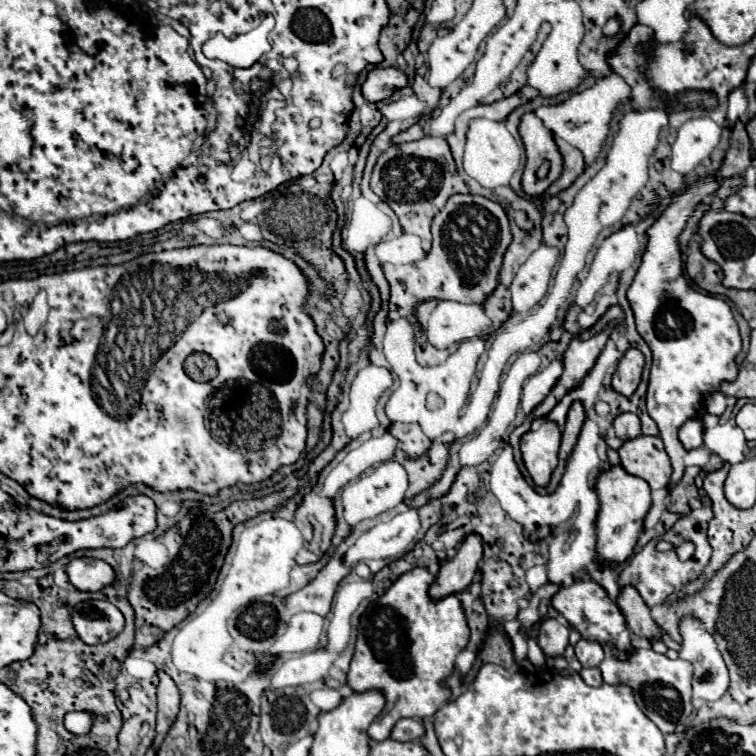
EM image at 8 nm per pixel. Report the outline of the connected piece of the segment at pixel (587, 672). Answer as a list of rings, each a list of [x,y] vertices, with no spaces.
[[[584,668],[578,672],[582,676],[582,680],[588,684],[588,686],[600,686],[602,684],[602,674],[598,668]]]

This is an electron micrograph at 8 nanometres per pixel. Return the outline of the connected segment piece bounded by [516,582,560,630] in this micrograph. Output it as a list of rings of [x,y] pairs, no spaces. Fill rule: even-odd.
[[[548,582],[546,586],[542,586],[538,592],[534,592],[534,594],[530,596],[528,608],[526,608],[526,610],[520,610],[518,616],[516,616],[516,620],[520,622],[520,626],[522,626],[524,630],[530,630],[534,624],[546,620],[550,600],[552,600],[552,596],[558,592],[558,588],[560,588],[560,586]]]

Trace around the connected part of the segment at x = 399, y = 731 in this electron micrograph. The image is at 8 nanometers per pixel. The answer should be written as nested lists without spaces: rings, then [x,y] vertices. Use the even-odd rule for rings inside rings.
[[[402,718],[394,730],[392,730],[392,738],[394,740],[400,740],[400,742],[406,742],[406,740],[418,740],[424,736],[424,724],[416,718]]]

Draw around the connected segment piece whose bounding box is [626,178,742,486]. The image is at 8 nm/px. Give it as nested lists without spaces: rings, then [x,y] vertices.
[[[706,178],[706,180],[698,180],[694,182],[684,194],[674,196],[670,206],[658,216],[658,220],[646,230],[648,234],[648,244],[646,250],[642,254],[642,264],[634,276],[632,286],[628,288],[628,302],[630,308],[634,312],[634,320],[636,320],[636,330],[640,332],[640,336],[644,338],[644,342],[650,346],[652,350],[652,368],[650,368],[650,380],[648,380],[648,390],[646,390],[646,410],[650,414],[650,418],[658,424],[660,428],[660,438],[666,446],[666,452],[672,460],[672,482],[670,486],[674,486],[682,474],[684,474],[684,456],[686,450],[678,440],[678,430],[680,426],[690,420],[696,418],[702,408],[704,408],[704,396],[710,392],[720,390],[722,382],[732,382],[738,376],[738,364],[736,364],[736,356],[742,350],[742,340],[740,340],[740,332],[738,332],[738,324],[734,320],[734,312],[730,308],[730,304],[726,300],[720,300],[716,296],[704,294],[704,292],[696,292],[688,278],[684,276],[684,258],[682,258],[682,248],[678,244],[678,238],[682,234],[682,230],[686,228],[694,208],[710,194],[716,194],[718,190],[718,182],[714,178]]]

